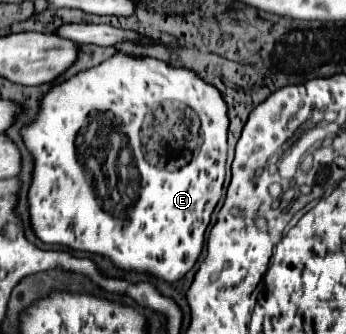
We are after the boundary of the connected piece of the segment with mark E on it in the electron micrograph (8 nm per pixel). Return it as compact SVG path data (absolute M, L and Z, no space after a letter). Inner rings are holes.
M116 52L102 64L90 70L82 70L60 84L54 84L46 94L40 96L38 114L32 120L32 124L20 130L34 162L32 180L28 188L30 228L44 244L58 244L76 252L98 254L110 260L118 270L146 274L164 282L176 282L200 258L204 248L204 232L222 196L222 186L226 176L228 124L230 118L228 118L226 102L222 94L218 94L216 86L202 82L202 78L194 74L194 70L186 70L184 66L168 66L168 62L150 56L134 58L132 54ZM108 118L116 118L120 122L120 132L128 138L128 154L124 154L126 138L118 132L118 122L110 122ZM116 146L120 146L120 152L126 156L124 160L132 162L132 170L128 166L124 168L118 164L118 172L114 176L114 188L112 188L114 204L110 204L108 202L110 198L104 200L98 198L100 196L98 186L94 186L94 174L96 174L94 162L98 164L98 160L112 156L112 150Z

